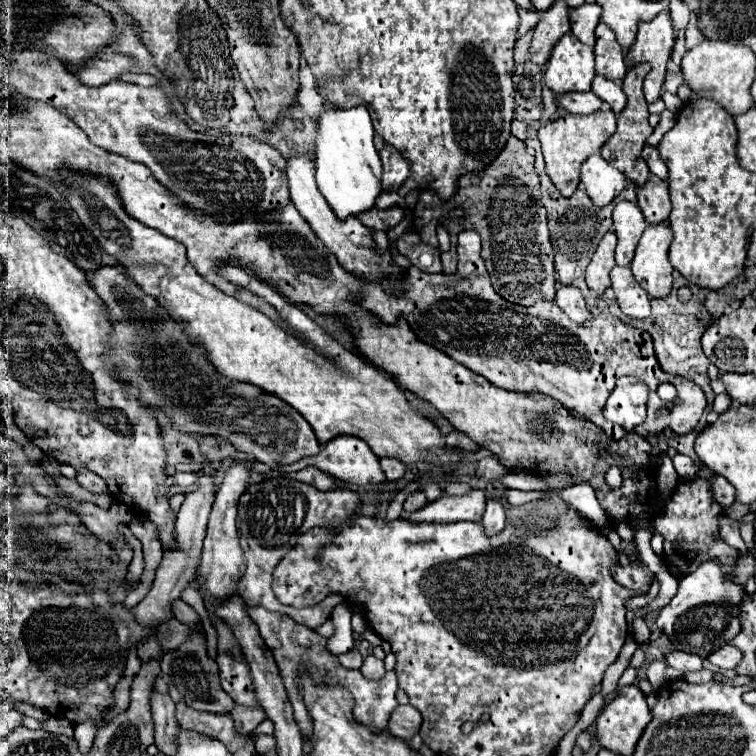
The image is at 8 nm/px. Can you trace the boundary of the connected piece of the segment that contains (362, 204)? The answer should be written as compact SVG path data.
M359 105L353 109L325 109L319 119L317 129L317 185L337 219L345 221L347 217L357 217L375 207L377 197L381 195L381 175L383 165L373 143L373 125L369 111Z

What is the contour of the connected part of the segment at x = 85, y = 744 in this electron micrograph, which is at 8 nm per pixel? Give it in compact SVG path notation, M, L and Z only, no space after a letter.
M79 723L75 727L75 741L79 743L79 751L81 753L89 753L91 749L91 743L93 743L93 737L95 737L95 731L101 727L99 725L93 725L93 723Z

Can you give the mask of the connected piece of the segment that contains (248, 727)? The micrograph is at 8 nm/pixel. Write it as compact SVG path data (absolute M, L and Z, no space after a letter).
M235 705L235 709L231 711L231 717L235 721L235 729L241 735L251 735L251 731L265 719L265 711L261 707L239 707Z

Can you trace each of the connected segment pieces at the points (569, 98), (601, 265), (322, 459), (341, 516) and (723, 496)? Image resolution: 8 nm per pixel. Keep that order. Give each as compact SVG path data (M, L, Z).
M587 91L587 93L563 93L563 95L557 97L557 103L559 103L559 107L567 109L569 113L581 113L581 115L595 113L603 105L603 101L593 91Z
M609 233L601 239L589 267L587 267L587 287L595 295L603 295L603 291L609 287L609 273L615 267L615 235Z
M347 435L335 437L331 443L323 445L319 455L305 457L297 463L286 466L286 473L299 471L299 469L309 467L309 465L319 467L321 471L329 473L331 477L335 477L339 481L347 481L347 483L355 483L355 485L371 485L371 483L383 483L385 481L385 473L379 465L379 457L367 447L367 443L363 443L361 439L355 439L355 437L347 437Z
M283 477L263 479L263 483L259 483L257 487L259 487L257 493L243 493L239 499L237 529L239 529L241 547L247 557L247 571L245 571L243 579L239 581L237 593L249 607L265 607L269 611L289 615L291 619L295 619L297 623L301 623L309 629L317 629L331 617L331 611L345 599L341 595L329 595L319 605L305 607L305 609L295 609L295 607L283 605L271 591L271 573L273 573L275 565L281 561L281 557L311 527L325 527L329 531L335 531L335 529L339 531L339 527L343 523L347 523L349 517L353 515L357 503L359 503L359 493L353 493L349 489L319 491L313 485L289 481Z
M713 477L709 479L711 487L713 487L713 493L715 493L715 501L721 505L721 507L731 507L735 503L735 487L731 483L727 483L723 477Z

